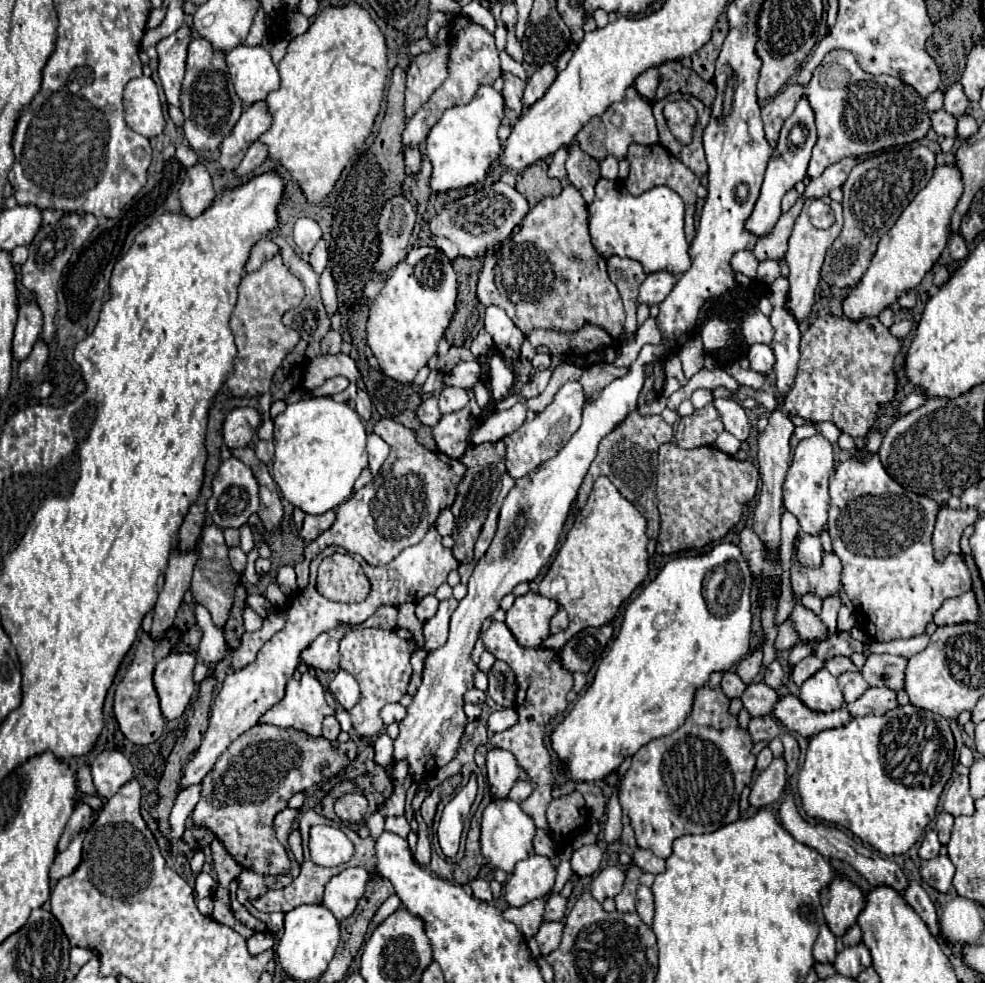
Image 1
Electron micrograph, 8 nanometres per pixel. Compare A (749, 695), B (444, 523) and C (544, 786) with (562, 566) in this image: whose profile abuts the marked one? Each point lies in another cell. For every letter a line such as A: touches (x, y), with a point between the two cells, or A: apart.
A: apart
B: apart
C: touches (549, 647)

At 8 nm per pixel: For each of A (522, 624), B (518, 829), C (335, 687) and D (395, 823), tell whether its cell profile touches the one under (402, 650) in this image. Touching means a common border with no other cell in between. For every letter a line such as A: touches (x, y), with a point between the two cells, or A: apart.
A: apart
B: apart
C: touches (357, 683)
D: apart

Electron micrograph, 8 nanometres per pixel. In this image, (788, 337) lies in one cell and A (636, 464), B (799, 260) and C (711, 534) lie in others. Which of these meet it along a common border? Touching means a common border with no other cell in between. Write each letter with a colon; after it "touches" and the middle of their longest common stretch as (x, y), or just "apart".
A: apart
B: touches (785, 306)
C: apart

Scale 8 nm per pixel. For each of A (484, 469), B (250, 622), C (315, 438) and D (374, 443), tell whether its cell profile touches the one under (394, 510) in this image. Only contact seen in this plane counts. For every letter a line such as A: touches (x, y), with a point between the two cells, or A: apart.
A: touches (461, 481)
B: apart
C: touches (345, 500)
D: touches (388, 451)

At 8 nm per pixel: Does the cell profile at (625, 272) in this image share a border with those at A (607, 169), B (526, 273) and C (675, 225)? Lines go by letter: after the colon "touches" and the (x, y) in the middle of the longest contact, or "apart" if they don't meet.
A: apart
B: touches (620, 298)
C: touches (631, 259)

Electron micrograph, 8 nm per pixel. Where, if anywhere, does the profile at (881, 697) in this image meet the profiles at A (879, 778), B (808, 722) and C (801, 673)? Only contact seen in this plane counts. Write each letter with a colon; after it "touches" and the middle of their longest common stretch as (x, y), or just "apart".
A: touches (876, 714)
B: touches (848, 711)
C: apart

